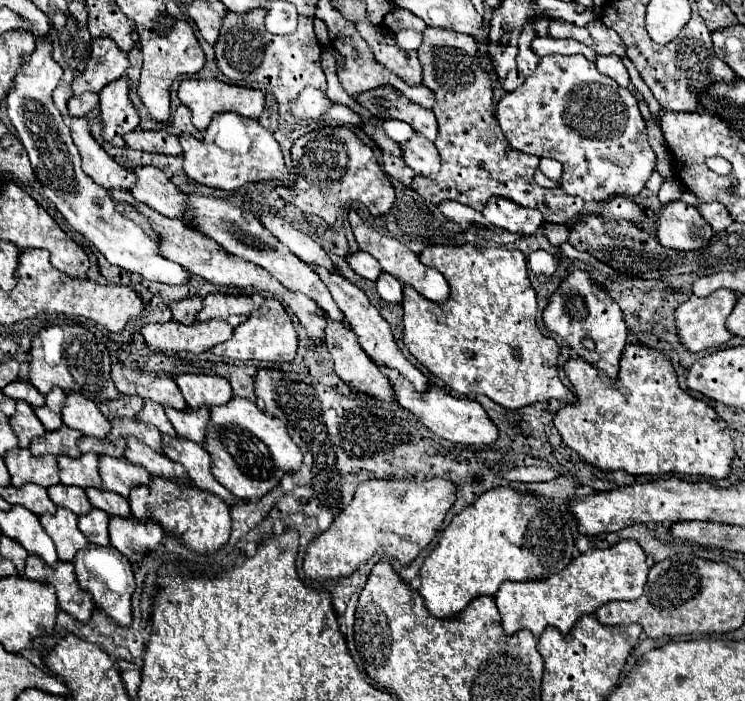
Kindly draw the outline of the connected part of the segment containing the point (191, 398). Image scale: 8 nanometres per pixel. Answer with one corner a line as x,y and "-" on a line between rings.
184,374
176,378
178,388
182,390
186,404
190,408
212,408
222,406
232,400
230,382
222,376
206,376
206,374

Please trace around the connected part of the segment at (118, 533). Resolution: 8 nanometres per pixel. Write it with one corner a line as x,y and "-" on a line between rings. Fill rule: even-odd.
112,518
108,530
110,544
130,562
142,562
144,556
154,550
164,536
156,522
142,524
136,518

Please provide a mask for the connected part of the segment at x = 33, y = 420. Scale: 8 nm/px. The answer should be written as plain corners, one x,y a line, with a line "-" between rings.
16,402
16,414
10,418
10,426
14,428
14,432
20,440
20,448
28,448
32,438
46,434
42,422
34,416
32,406
26,402

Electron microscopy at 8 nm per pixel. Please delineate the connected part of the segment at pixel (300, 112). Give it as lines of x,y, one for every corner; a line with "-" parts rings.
308,86
290,102
290,112
298,120
302,120
302,118
314,120
320,114
326,114
332,108
332,104
336,104
336,102
330,100
326,93

